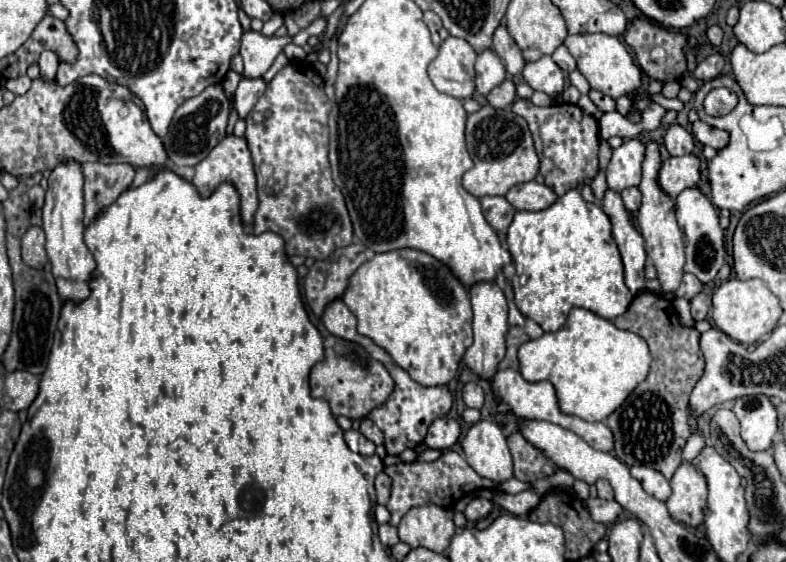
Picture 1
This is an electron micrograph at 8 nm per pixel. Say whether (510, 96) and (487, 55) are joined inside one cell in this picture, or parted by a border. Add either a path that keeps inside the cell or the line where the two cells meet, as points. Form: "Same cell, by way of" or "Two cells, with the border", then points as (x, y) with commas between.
Two cells, with the border (485, 96), (488, 95), (488, 92), (492, 91), (492, 88), (495, 88), (496, 86), (498, 86), (498, 84), (501, 84), (507, 77), (509, 77)

